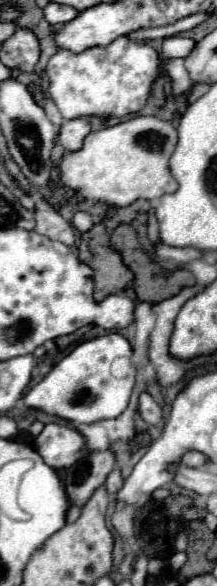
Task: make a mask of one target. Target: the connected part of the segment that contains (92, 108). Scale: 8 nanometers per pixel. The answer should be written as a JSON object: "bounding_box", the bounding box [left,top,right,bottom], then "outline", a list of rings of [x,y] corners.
{"bounding_box":[46,37,192,119],"outline":[[[118,37],[106,47],[90,47],[82,53],[72,53],[60,49],[46,67],[50,87],[48,95],[60,109],[64,119],[76,117],[124,117],[138,113],[150,95],[152,81],[160,75],[160,65],[164,63],[164,73],[172,79],[174,93],[186,93],[192,81],[184,69],[184,59],[160,61],[158,53],[146,43],[134,43],[128,37]]]}

